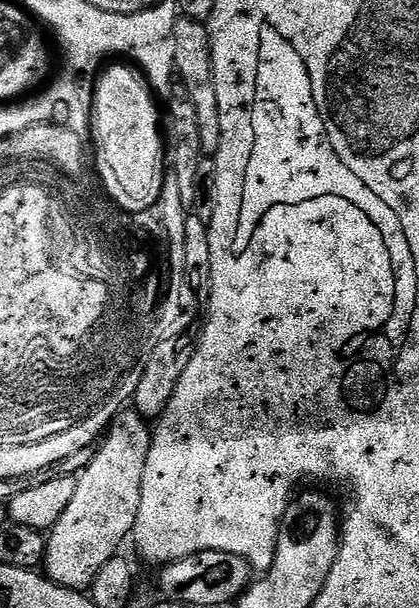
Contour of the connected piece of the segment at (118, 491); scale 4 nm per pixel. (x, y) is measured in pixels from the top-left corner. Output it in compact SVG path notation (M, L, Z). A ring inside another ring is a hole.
M136 411L118 413L97 445L94 459L77 477L75 499L71 499L67 511L63 511L59 523L48 530L43 569L56 585L88 590L105 564L118 556L120 549L117 548L128 537L130 540L137 527L143 467L147 467L152 442L151 425L146 418Z

